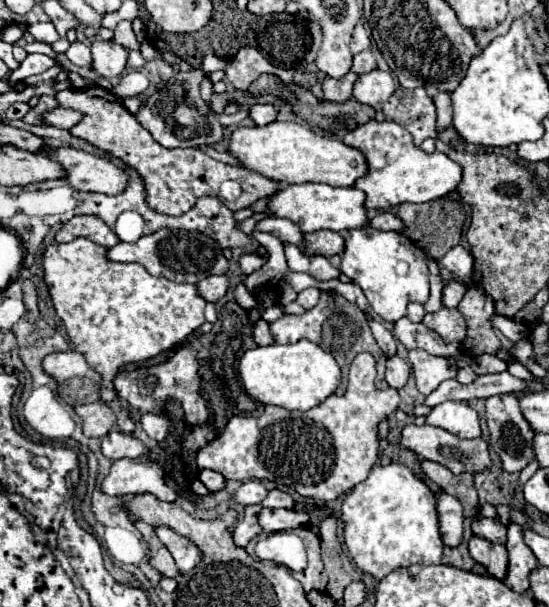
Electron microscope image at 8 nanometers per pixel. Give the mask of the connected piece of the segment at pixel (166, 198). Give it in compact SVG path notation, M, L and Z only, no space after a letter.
M96 84L86 86L86 88L62 90L56 94L56 100L60 106L74 108L84 114L84 118L74 128L70 128L72 136L88 140L90 144L110 152L112 156L118 156L128 166L132 166L140 172L146 192L148 192L148 204L152 210L156 210L160 214L168 214L168 216L186 214L190 208L194 208L198 198L218 196L220 184L224 180L236 180L242 184L242 196L238 200L234 200L234 202L224 200L224 204L230 210L248 208L258 198L268 198L268 196L276 194L276 190L280 190L278 182L272 182L270 178L264 178L262 174L256 174L254 170L248 170L244 166L222 164L198 148L184 148L184 150L182 148L176 148L176 150L162 148L158 142L154 142L150 132L144 130L144 126L140 126L136 116L124 108L120 98L112 96L108 90L104 90Z

